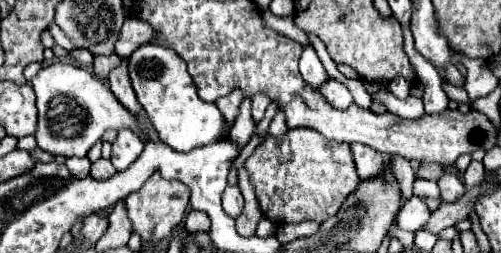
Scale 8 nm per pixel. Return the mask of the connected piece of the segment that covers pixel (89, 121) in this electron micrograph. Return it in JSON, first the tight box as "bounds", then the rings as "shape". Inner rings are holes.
{"bounds":[31,62,149,158],"shape":[[[55,62],[43,66],[39,74],[31,80],[33,90],[37,94],[37,146],[51,154],[61,154],[65,158],[77,156],[83,158],[87,150],[101,140],[103,132],[111,130],[139,130],[139,134],[149,142],[149,136],[141,128],[141,122],[135,114],[131,114],[113,94],[111,88],[93,74],[91,68],[81,68],[67,62]],[[83,108],[83,110],[81,110]]]}

